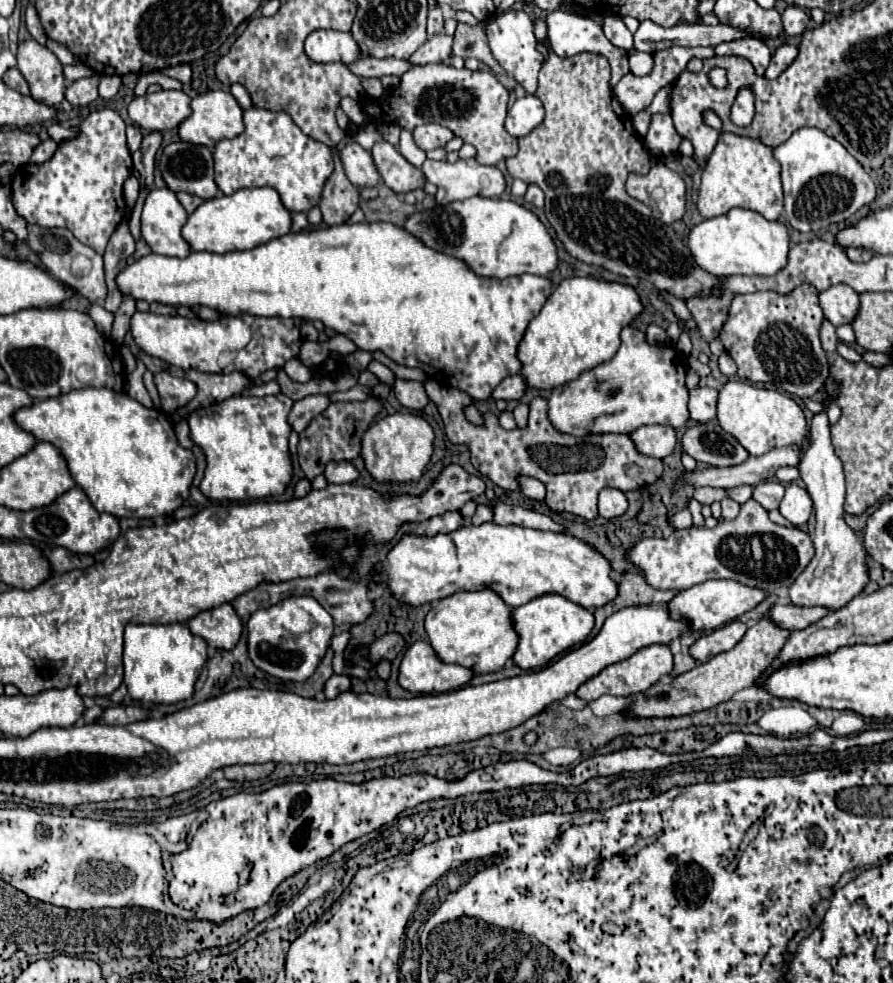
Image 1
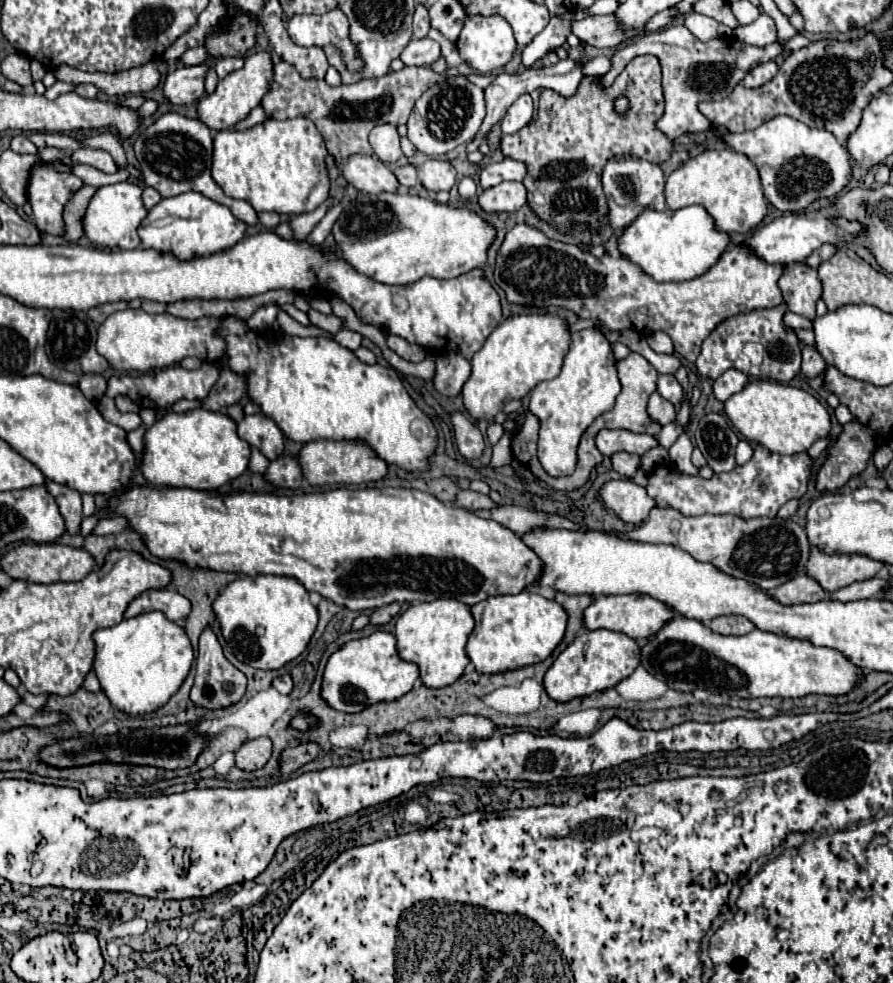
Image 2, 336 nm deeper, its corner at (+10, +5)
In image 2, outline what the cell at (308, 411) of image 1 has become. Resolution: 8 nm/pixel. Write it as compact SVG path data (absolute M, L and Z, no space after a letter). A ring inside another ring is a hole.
M264 414L244 416L238 422L238 436L250 446L256 446L268 460L274 460L284 450L284 436L280 428Z

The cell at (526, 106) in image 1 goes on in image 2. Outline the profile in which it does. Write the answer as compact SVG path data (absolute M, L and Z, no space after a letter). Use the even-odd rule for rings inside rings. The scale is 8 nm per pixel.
M522 94L506 112L506 116L502 118L500 126L502 126L502 132L504 134L514 134L518 132L520 128L524 128L530 120L532 120L532 114L534 114L534 106L532 106L532 98L530 94Z

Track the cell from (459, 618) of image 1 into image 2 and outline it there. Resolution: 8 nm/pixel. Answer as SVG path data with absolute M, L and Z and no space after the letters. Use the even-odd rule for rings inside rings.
M440 598L440 600L434 600L434 602L420 602L420 604L412 604L408 610L404 610L398 620L396 620L396 650L398 650L398 656L406 662L414 662L420 670L420 682L424 686L430 686L430 688L444 688L444 686L450 686L454 684L464 668L468 666L468 656L466 656L466 640L468 636L472 634L474 630L474 618L470 614L470 608L458 600L446 600L446 598Z

